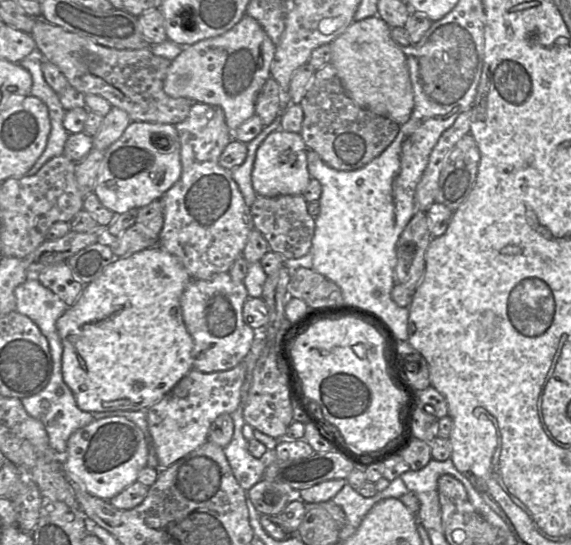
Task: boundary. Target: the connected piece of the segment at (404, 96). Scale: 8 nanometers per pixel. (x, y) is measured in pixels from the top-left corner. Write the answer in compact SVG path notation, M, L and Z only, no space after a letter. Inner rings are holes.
M379 16L353 21L341 35L330 43L332 53L330 63L335 67L346 93L356 104L402 126L410 119L413 112L413 88L407 57L392 39L390 29Z

